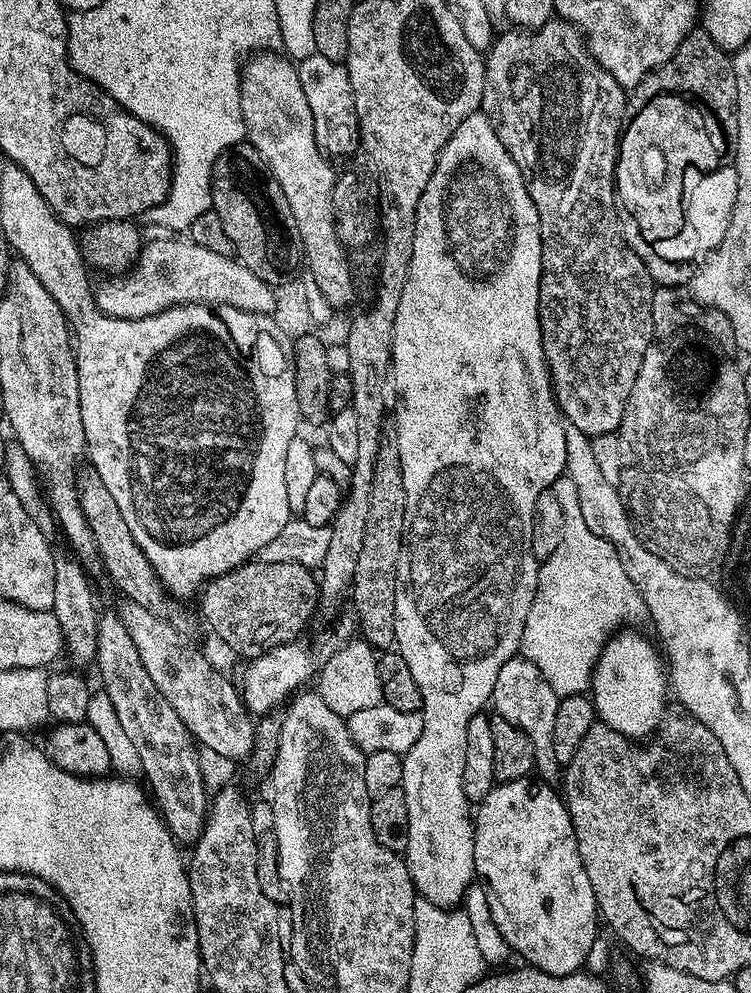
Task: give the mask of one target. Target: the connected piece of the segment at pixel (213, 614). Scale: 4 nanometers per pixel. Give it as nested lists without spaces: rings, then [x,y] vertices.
[[[249,562],[240,564],[221,576],[209,580],[198,593],[200,612],[212,632],[232,652],[252,658],[258,650],[277,648],[280,644],[291,644],[301,639],[300,631],[316,614],[318,580],[313,569],[298,566],[294,562]]]

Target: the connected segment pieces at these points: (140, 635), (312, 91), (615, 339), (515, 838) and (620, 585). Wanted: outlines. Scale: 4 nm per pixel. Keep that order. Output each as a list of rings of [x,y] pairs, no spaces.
[[[120,600],[118,615],[126,626],[134,646],[138,646],[138,658],[150,674],[150,682],[174,706],[174,714],[186,726],[197,745],[222,754],[235,762],[247,761],[252,755],[256,741],[254,720],[246,711],[242,694],[235,686],[175,628],[169,619],[155,616],[146,606],[135,604],[133,600]]]
[[[314,55],[299,61],[298,71],[302,90],[306,90],[306,102],[310,102],[310,114],[314,114],[314,134],[320,150],[335,156],[351,156],[358,148],[360,123],[347,67],[330,58]]]
[[[553,18],[546,22],[546,26],[537,28],[535,30],[508,30],[512,32],[504,32],[495,37],[492,42],[492,47],[488,49],[486,53],[486,59],[484,62],[484,93],[482,94],[482,111],[487,116],[488,121],[494,126],[494,130],[498,134],[498,138],[502,142],[502,146],[506,146],[506,150],[514,158],[514,162],[518,166],[518,170],[522,174],[522,178],[526,182],[528,187],[528,193],[530,198],[534,202],[534,206],[538,210],[538,218],[540,219],[540,233],[542,234],[542,262],[544,263],[544,269],[542,270],[542,278],[540,279],[540,311],[543,313],[540,329],[542,330],[542,346],[544,347],[544,357],[548,363],[548,372],[552,376],[552,387],[554,389],[554,395],[556,397],[557,405],[562,413],[563,419],[567,421],[569,425],[578,430],[582,430],[582,434],[586,434],[588,437],[594,436],[610,436],[613,435],[619,429],[622,423],[622,414],[626,410],[626,402],[630,398],[630,390],[634,390],[634,378],[638,378],[638,370],[642,366],[642,358],[646,354],[648,347],[654,343],[654,333],[652,330],[652,293],[654,291],[654,285],[652,282],[652,275],[646,270],[646,266],[642,262],[642,258],[638,258],[638,254],[634,249],[625,247],[624,251],[624,324],[604,324],[608,320],[608,316],[604,312],[596,312],[600,308],[600,228],[604,228],[608,224],[608,220],[612,220],[616,216],[616,208],[611,204],[611,200],[617,199],[616,195],[616,154],[618,151],[618,145],[620,142],[620,133],[626,123],[626,89],[616,81],[615,78],[609,74],[605,68],[602,67],[588,52],[586,47],[586,41],[580,31],[576,29],[568,20],[562,20],[559,18]]]
[[[525,778],[523,780],[511,780],[505,784],[497,783],[495,788],[486,794],[486,798],[479,801],[474,812],[474,866],[476,876],[482,881],[486,890],[486,898],[490,902],[490,914],[494,914],[494,926],[502,934],[509,949],[521,956],[521,961],[527,962],[531,967],[540,969],[546,974],[555,976],[569,976],[571,972],[579,972],[587,965],[590,946],[594,946],[598,929],[598,909],[596,906],[596,892],[590,886],[590,878],[586,878],[586,870],[582,866],[582,858],[578,854],[578,842],[574,834],[572,819],[568,813],[568,805],[564,803],[561,793],[552,789],[551,783],[539,778]]]
[[[561,478],[556,481],[554,491],[562,506],[564,533],[562,542],[558,542],[558,550],[554,550],[554,554],[540,564],[538,590],[534,594],[534,602],[530,602],[530,614],[526,614],[519,655],[542,670],[542,678],[550,682],[557,696],[579,696],[589,691],[600,650],[609,637],[625,626],[638,625],[636,623],[640,619],[643,621],[648,611],[642,602],[642,594],[638,594],[634,582],[630,582],[626,570],[622,570],[618,550],[614,550],[606,538],[598,538],[598,534],[594,534],[594,530],[590,530],[582,519],[582,506],[578,506],[578,486],[574,486],[572,480]]]

